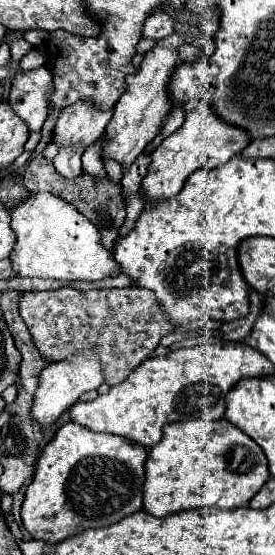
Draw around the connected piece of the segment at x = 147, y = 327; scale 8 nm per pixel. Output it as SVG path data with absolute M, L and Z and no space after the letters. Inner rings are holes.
M73 287L31 291L23 293L19 309L37 349L47 361L61 361L83 349L95 349L109 385L125 381L127 375L155 351L159 339L173 331L173 325L167 315L161 313L153 291L141 287L93 289L87 293Z

